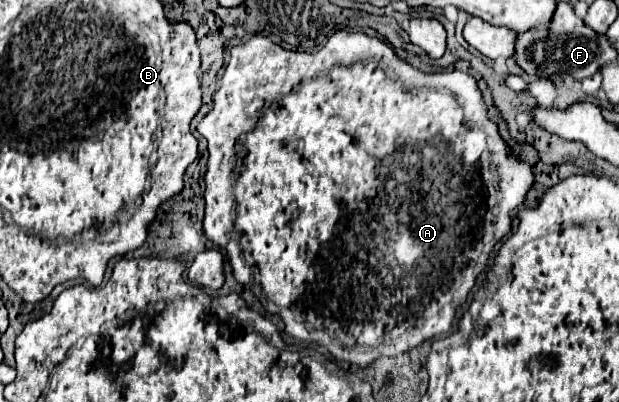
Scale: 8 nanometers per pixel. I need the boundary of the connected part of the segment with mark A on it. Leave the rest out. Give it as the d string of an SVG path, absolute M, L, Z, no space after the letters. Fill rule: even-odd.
M337 30L329 38L329 42L317 52L285 50L279 44L273 44L267 36L253 34L243 46L231 48L229 56L231 58L221 78L221 86L213 96L213 108L197 124L197 132L207 140L207 150L209 150L207 172L203 178L205 180L203 232L207 240L227 250L225 258L233 268L235 280L259 292L264 306L269 302L271 306L277 308L277 314L284 322L288 336L304 342L309 341L310 330L317 332L315 340L325 344L336 360L355 364L359 368L367 368L377 358L403 354L429 338L447 334L453 326L457 308L467 300L467 294L473 288L479 272L485 270L491 250L503 236L511 232L511 210L515 210L519 204L525 202L527 192L533 188L533 182L535 182L533 166L527 160L523 160L519 154L513 154L513 150L501 138L499 126L493 120L489 120L487 106L485 106L477 80L459 70L423 74L409 62L401 60L395 54L395 50L387 46L385 42L381 42L379 38L371 38L363 32L345 32L345 30ZM211 128L221 128L221 132L225 132L225 138L223 134L213 134ZM241 136L245 136L245 142L243 142L245 156L243 156L243 166L239 168L241 172L237 174L233 184L231 174L235 168L235 152L239 150L237 146L241 142L237 138ZM507 208L509 208L509 218L499 220L499 228L495 234L495 224L497 224L495 210L507 210ZM399 238L401 238L401 264L397 260L397 250L395 250Z

